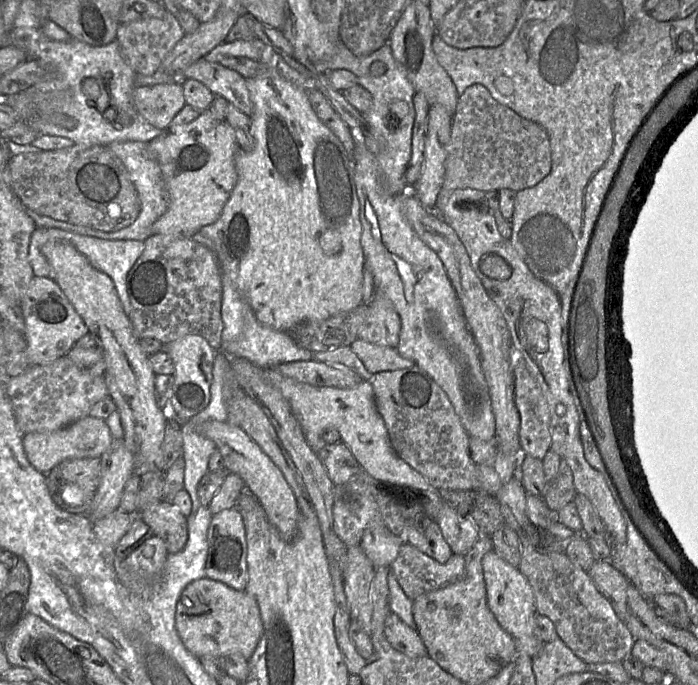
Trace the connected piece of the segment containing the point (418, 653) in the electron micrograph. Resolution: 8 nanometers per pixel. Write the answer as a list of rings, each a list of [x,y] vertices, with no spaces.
[[[393,612],[386,618],[385,636],[394,649],[409,657],[423,657],[428,655],[417,629],[405,624]]]

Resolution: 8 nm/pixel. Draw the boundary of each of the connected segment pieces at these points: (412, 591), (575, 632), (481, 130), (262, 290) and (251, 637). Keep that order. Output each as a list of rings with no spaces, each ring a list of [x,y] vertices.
[[[403,543],[390,568],[406,596],[414,601],[425,593],[461,579],[465,573],[465,559],[463,555],[453,554],[447,562],[439,563],[414,546]]]
[[[514,477],[504,484],[495,494],[495,497],[500,503],[505,524],[518,533],[522,550],[518,569],[530,583],[536,601],[537,613],[548,617],[553,622],[559,638],[584,662],[588,664],[621,663],[631,655],[635,641],[632,634],[617,616],[609,601],[598,590],[587,571],[573,564],[564,551],[544,551],[537,547],[538,539],[532,535],[536,533],[537,527],[530,522],[526,512],[527,495],[528,493],[523,488],[520,478]]]
[[[471,85],[458,98],[452,120],[445,177],[436,199],[434,211],[443,218],[443,209],[454,190],[471,188],[485,192],[498,192],[501,189],[511,189],[518,192],[538,184],[549,174],[550,170],[551,147],[546,130],[539,124],[521,117],[512,109],[500,104],[483,85]]]
[[[269,60],[265,63],[266,69],[263,73],[246,79],[253,103],[253,113],[250,118],[255,146],[250,152],[238,150],[235,158],[237,183],[219,218],[214,223],[204,226],[199,232],[212,240],[214,253],[219,261],[222,274],[227,274],[237,289],[246,297],[258,321],[274,330],[286,332],[298,323],[325,320],[355,309],[363,303],[364,252],[361,244],[362,224],[359,199],[354,182],[354,162],[347,154],[344,145],[317,117],[309,102],[306,89],[283,78],[275,66],[275,61]]]
[[[201,578],[188,584],[176,605],[176,630],[186,649],[197,658],[240,653],[247,660],[251,657],[263,633],[259,606],[244,591]]]

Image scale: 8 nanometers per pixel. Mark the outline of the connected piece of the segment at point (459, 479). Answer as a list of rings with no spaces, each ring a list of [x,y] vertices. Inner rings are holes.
[[[417,365],[406,369],[383,371],[372,375],[370,382],[373,385],[377,410],[384,420],[390,438],[390,442],[394,451],[402,460],[404,460],[413,469],[418,471],[427,479],[430,485],[430,489],[428,490],[430,490],[432,493],[434,490],[440,490],[440,489],[459,490],[459,491],[479,490],[479,477],[477,473],[477,465],[471,459],[470,451],[469,451],[470,436],[465,430],[464,426],[462,425],[461,420],[457,415],[454,406],[451,403],[446,392],[441,388],[439,384],[437,384],[437,382],[426,371],[424,371],[422,368],[419,368]]]

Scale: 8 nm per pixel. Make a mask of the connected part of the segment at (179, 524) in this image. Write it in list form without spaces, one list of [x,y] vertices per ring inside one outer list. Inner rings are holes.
[[[158,501],[144,509],[139,515],[152,530],[152,534],[160,537],[168,554],[180,552],[188,540],[186,517],[174,503]]]

